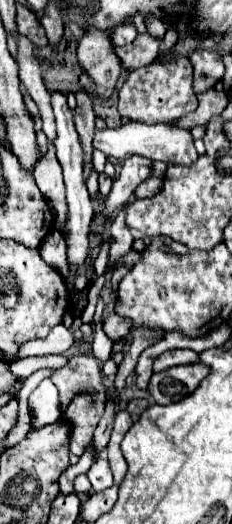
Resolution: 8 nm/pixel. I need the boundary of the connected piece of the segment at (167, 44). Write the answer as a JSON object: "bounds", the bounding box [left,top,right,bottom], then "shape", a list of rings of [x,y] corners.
{"bounds":[119,18,197,124],"shape":[[[181,18],[179,26],[170,24],[163,36],[163,44],[159,50],[159,58],[153,60],[149,66],[137,68],[127,74],[125,84],[119,90],[119,114],[129,120],[139,120],[145,124],[157,124],[157,122],[175,122],[183,118],[185,114],[193,112],[197,108],[197,98],[193,94],[193,68],[187,56],[175,56],[173,50],[179,40]]]}

